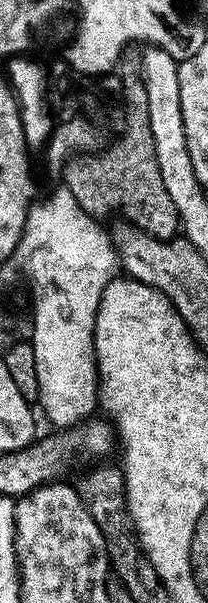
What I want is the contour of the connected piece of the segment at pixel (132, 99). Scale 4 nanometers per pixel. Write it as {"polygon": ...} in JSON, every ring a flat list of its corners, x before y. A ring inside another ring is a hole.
{"polygon":[[141,85,129,86,124,90,126,127,123,130,121,127,116,141,107,149,82,152,71,157,63,169,61,181,68,192,72,192,83,212,93,215,95,219,102,220,105,214,118,214,114,216,121,216,145,234,170,240,180,230,178,209,176,204,172,204,172,196,168,196,168,188,164,188,164,176,160,176,146,96]]}

